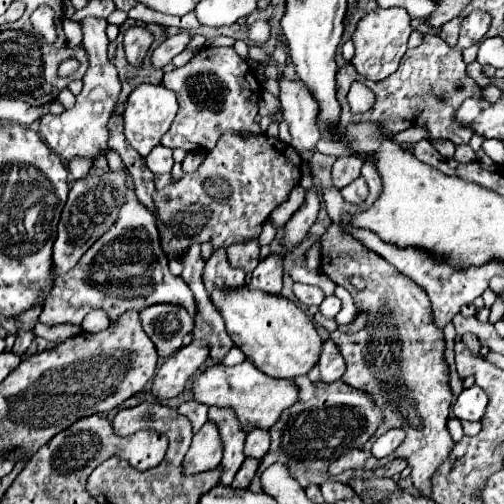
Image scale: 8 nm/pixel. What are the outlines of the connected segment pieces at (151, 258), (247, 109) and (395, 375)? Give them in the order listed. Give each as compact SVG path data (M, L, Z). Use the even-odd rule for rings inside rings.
M126 178L126 196L118 212L118 220L94 242L94 246L80 258L80 262L66 272L62 278L54 280L54 286L46 298L40 322L48 326L56 324L82 324L84 316L92 308L102 308L110 322L116 324L118 318L128 310L142 310L152 304L178 304L194 314L194 296L180 276L170 274L168 258L162 254L158 244L158 230L154 226L154 214L142 206L134 194L134 182Z
M204 48L186 66L164 74L164 88L172 90L178 98L178 114L172 128L164 134L162 146L182 148L186 152L212 150L224 130L236 130L240 134L260 134L260 126L254 122L258 114L258 98L262 92L252 68L234 52L234 48ZM194 96L206 96L200 104Z
M330 224L320 240L320 272L352 294L360 314L368 312L368 322L360 332L330 334L346 360L346 374L342 380L348 386L370 394L374 404L382 408L384 418L374 438L390 428L402 428L406 432L404 442L384 460L372 456L372 438L362 448L350 450L346 456L338 458L330 466L330 474L340 474L344 470L374 470L392 458L404 458L412 468L414 486L426 496L434 470L448 458L450 448L454 446L446 428L453 402L448 386L450 368L444 360L446 342L442 330L434 324L428 294L418 284L410 282L410 278L398 274L394 266L384 258L378 258L378 254L362 246L356 238L344 234L336 224ZM350 274L356 274L366 282L364 292L358 292L348 282Z

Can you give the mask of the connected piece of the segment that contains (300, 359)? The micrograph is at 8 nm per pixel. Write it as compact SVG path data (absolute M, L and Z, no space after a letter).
M248 286L238 288L238 292L220 292L214 290L212 292L212 300L214 304L220 308L220 314L226 322L226 330L228 336L232 338L232 342L248 356L248 360L254 362L254 366L258 366L260 372L272 376L272 378L296 378L296 376L304 376L310 372L312 366L318 364L320 360L320 352L322 352L322 338L316 332L312 320L290 300L278 296L278 298L270 298L270 294L258 294L258 290L248 290Z

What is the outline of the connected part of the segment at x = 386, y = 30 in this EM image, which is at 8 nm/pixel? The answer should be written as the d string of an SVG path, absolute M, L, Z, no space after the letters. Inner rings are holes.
M402 8L372 10L358 22L356 32L352 34L354 58L350 60L350 64L366 80L380 82L380 80L388 78L394 70L398 70L398 64L406 52L406 42L408 42L410 32L412 32L412 26L410 26L410 16L406 14L406 10L402 10Z

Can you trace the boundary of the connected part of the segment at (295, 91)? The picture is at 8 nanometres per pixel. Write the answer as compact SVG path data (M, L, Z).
M280 78L278 86L282 114L292 134L290 144L298 150L298 154L302 154L304 150L314 150L316 142L322 136L318 128L318 102L300 80Z

